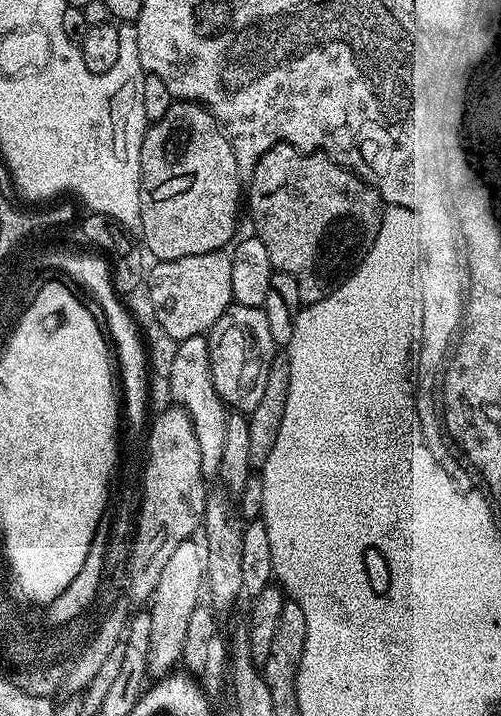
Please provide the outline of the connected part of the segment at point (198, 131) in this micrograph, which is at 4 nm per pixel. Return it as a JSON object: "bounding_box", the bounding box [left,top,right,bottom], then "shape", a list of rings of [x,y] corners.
{"bounding_box":[140,102,242,261],"shape":[[[174,102],[170,106],[170,110],[166,110],[166,114],[162,114],[162,118],[160,120],[153,120],[149,123],[148,131],[145,132],[144,141],[142,142],[142,154],[140,155],[140,209],[142,210],[141,237],[142,242],[144,242],[145,246],[148,247],[148,250],[146,249],[147,255],[149,256],[150,254],[152,256],[156,256],[152,258],[155,258],[157,261],[161,261],[173,260],[174,258],[190,258],[190,254],[206,254],[207,252],[219,252],[227,249],[229,245],[233,243],[232,235],[236,232],[236,215],[238,215],[239,212],[242,212],[242,180],[240,184],[240,179],[242,179],[242,173],[238,166],[238,162],[234,158],[234,150],[230,146],[230,142],[228,141],[227,136],[225,136],[223,128],[221,128],[219,122],[212,117],[211,112],[209,112],[207,108],[191,102]]]}

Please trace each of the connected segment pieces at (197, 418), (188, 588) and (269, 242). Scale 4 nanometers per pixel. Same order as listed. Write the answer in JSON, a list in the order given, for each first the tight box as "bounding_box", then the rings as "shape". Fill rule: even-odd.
[{"bounding_box":[166,336,226,478],"shape":[[[195,336],[181,340],[177,346],[177,354],[171,363],[170,376],[166,388],[178,398],[179,407],[190,418],[194,438],[198,438],[198,454],[201,455],[202,470],[205,477],[212,478],[220,471],[222,462],[222,445],[226,434],[226,406],[220,401],[218,390],[214,390],[214,382],[210,378],[208,362],[208,342],[204,336]]]},{"bounding_box":[146,539,205,677],"shape":[[[195,539],[182,542],[166,561],[162,575],[158,578],[158,586],[146,608],[150,618],[149,677],[165,677],[181,663],[190,614],[193,614],[197,605],[201,603],[205,588],[203,547]]]},{"bounding_box":[246,144,384,304],"shape":[[[275,144],[260,156],[249,180],[252,181],[246,184],[246,212],[252,215],[254,234],[266,246],[273,269],[290,274],[298,282],[298,294],[304,304],[317,304],[340,287],[363,262],[374,238],[378,238],[384,217],[380,195],[323,152],[302,152],[289,144]]]}]

